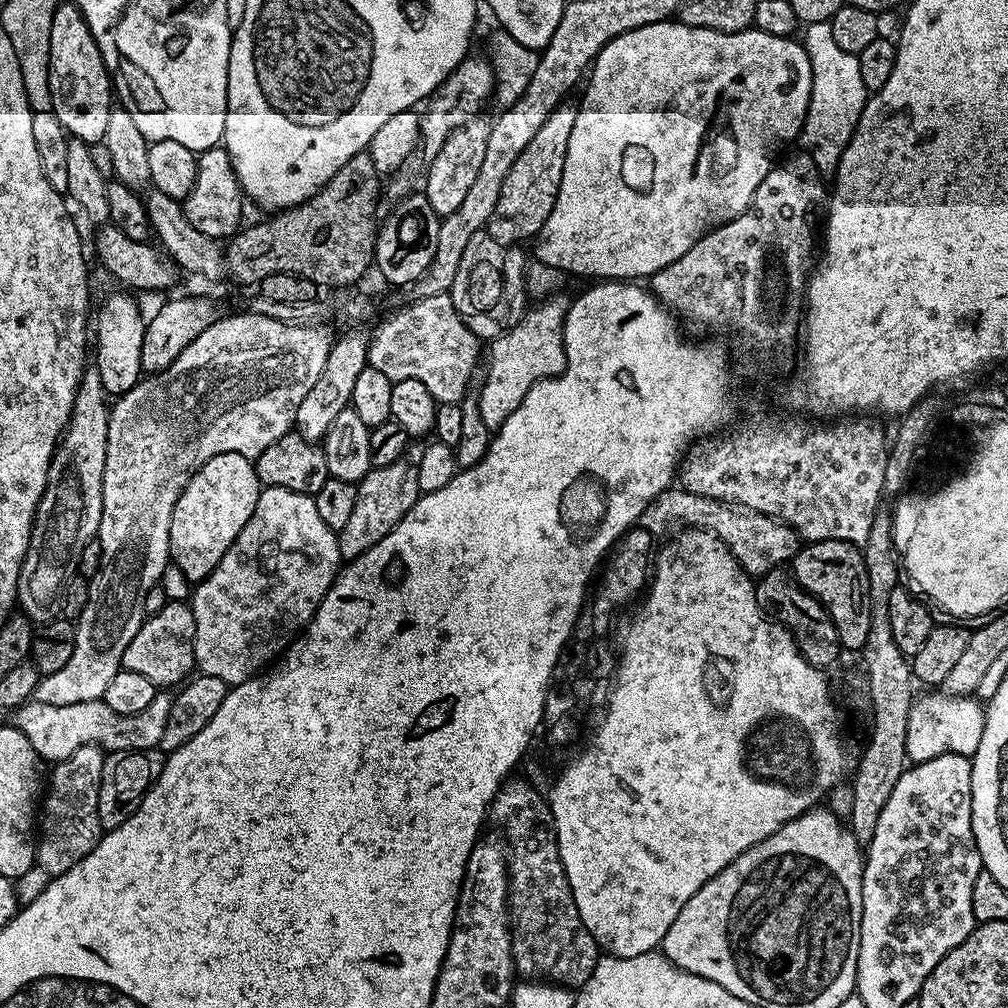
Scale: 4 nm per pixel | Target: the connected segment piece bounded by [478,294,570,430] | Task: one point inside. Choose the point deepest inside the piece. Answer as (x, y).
(533, 350)

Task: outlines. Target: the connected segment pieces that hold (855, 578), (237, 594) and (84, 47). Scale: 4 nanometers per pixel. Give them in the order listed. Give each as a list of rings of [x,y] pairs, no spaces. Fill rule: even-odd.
[[[813,540],[805,543],[798,555],[790,561],[790,571],[797,584],[830,614],[838,630],[841,649],[848,651],[849,648],[850,651],[859,653],[870,634],[870,582],[866,578],[863,551],[857,545],[841,540]]]
[[[261,487],[258,506],[254,506],[250,522],[242,526],[242,534],[238,534],[230,550],[222,554],[222,562],[218,562],[216,569],[199,581],[191,593],[190,603],[196,627],[196,668],[205,676],[222,678],[222,682],[235,686],[275,661],[311,622],[312,615],[336,579],[342,564],[336,537],[337,533],[332,532],[318,515],[315,496],[285,488]]]
[[[73,2],[57,3],[54,18],[50,22],[50,94],[52,113],[62,122],[69,137],[89,146],[103,145],[106,126],[114,107],[114,89],[108,67],[98,50],[98,42],[90,32],[86,18]]]

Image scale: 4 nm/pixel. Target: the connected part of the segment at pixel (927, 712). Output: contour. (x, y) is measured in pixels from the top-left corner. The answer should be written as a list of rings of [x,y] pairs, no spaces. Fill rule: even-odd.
[[[940,690],[929,692],[932,692],[929,696],[917,695],[912,702],[906,730],[908,760],[929,760],[947,752],[971,758],[978,750],[978,742],[982,742],[985,705],[972,696],[945,696]]]

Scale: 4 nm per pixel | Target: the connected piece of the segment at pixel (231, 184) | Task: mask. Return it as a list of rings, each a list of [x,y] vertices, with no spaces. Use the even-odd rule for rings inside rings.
[[[222,146],[208,148],[199,153],[196,161],[194,190],[182,201],[182,207],[190,226],[202,230],[202,234],[217,238],[231,238],[240,231],[244,216],[246,197],[240,190],[240,183],[234,174],[230,154]]]

